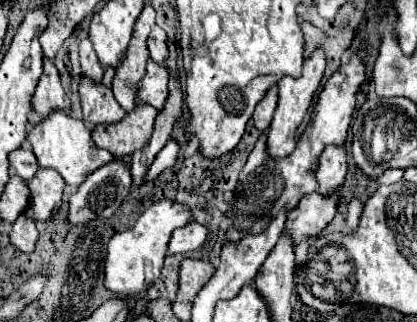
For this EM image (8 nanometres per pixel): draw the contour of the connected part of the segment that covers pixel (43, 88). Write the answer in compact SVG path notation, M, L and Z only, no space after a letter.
M47 56L43 58L43 74L39 78L39 84L33 92L33 108L39 112L41 118L49 116L53 110L59 108L69 108L69 98L65 96L61 82L59 82L59 72L53 64L53 60L49 60Z

